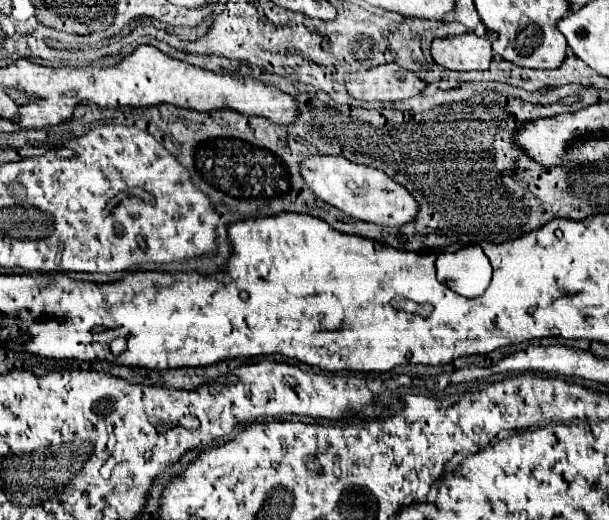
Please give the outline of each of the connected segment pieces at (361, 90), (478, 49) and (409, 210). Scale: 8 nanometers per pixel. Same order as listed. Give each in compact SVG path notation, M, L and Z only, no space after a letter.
M386 63L348 75L346 89L352 97L364 101L402 101L420 95L426 83L414 71Z
M476 33L442 37L442 39L434 39L432 57L438 65L442 65L446 69L454 69L454 71L472 71L472 69L476 69L476 71L482 71L482 69L488 69L488 65L492 61L492 43L486 35L478 37Z
M310 155L300 163L300 175L314 197L352 215L360 221L376 225L404 225L416 217L416 201L404 187L384 175L384 171L352 163L336 155Z

